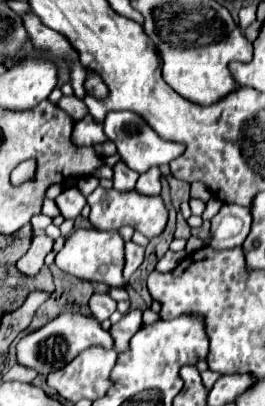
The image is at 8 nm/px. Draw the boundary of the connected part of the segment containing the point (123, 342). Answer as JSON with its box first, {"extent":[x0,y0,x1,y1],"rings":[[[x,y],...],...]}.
{"extent":[110,309,142,353],"rings":[[[130,309],[118,323],[110,327],[110,335],[114,339],[114,349],[118,353],[124,353],[130,349],[132,335],[142,327],[142,309]]]}

